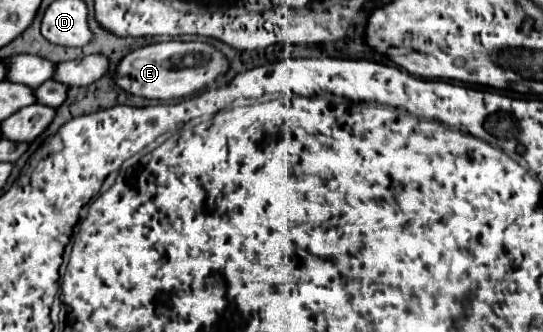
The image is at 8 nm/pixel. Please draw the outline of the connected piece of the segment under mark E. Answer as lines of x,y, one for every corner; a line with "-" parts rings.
166,41
156,45
146,45
140,49
130,51
122,57
122,61
116,67
116,73
112,79
120,89
126,93
146,97
146,99
180,99
188,97
202,87
206,87
210,81
214,81
218,75
226,71
226,57
214,49
208,43
184,43
184,41

